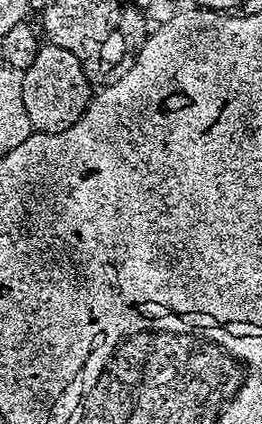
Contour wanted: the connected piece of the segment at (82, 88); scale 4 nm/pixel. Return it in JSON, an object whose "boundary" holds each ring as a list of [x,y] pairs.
{"boundary":[[[42,44],[36,52],[36,60],[32,60],[32,68],[22,71],[22,91],[24,92],[24,109],[28,111],[31,127],[37,133],[51,134],[64,132],[64,128],[72,128],[72,124],[76,124],[80,116],[84,116],[92,97],[92,84],[84,72],[82,62],[76,56],[72,56],[68,48]]]}

